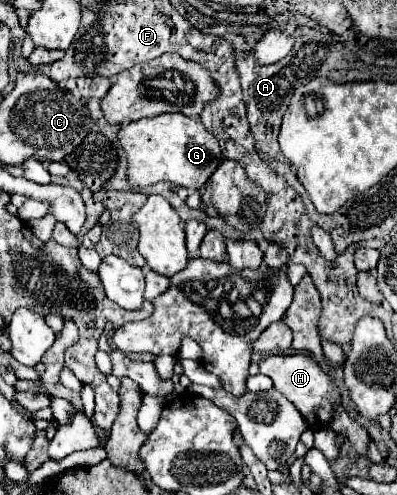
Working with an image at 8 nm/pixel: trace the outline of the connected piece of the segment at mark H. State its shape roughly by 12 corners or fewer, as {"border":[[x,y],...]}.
{"border":[[270,354],[260,372],[302,410],[326,426],[338,388],[304,354]]}

